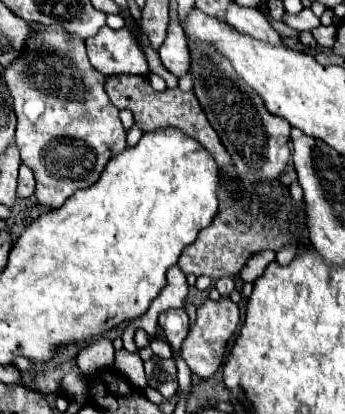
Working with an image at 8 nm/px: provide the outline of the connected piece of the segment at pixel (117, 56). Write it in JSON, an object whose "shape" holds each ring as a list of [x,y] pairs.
{"shape":[[[103,26],[95,36],[87,38],[87,54],[95,70],[103,76],[115,74],[145,74],[147,76],[147,60],[139,50],[135,36],[127,30],[111,30]]]}

